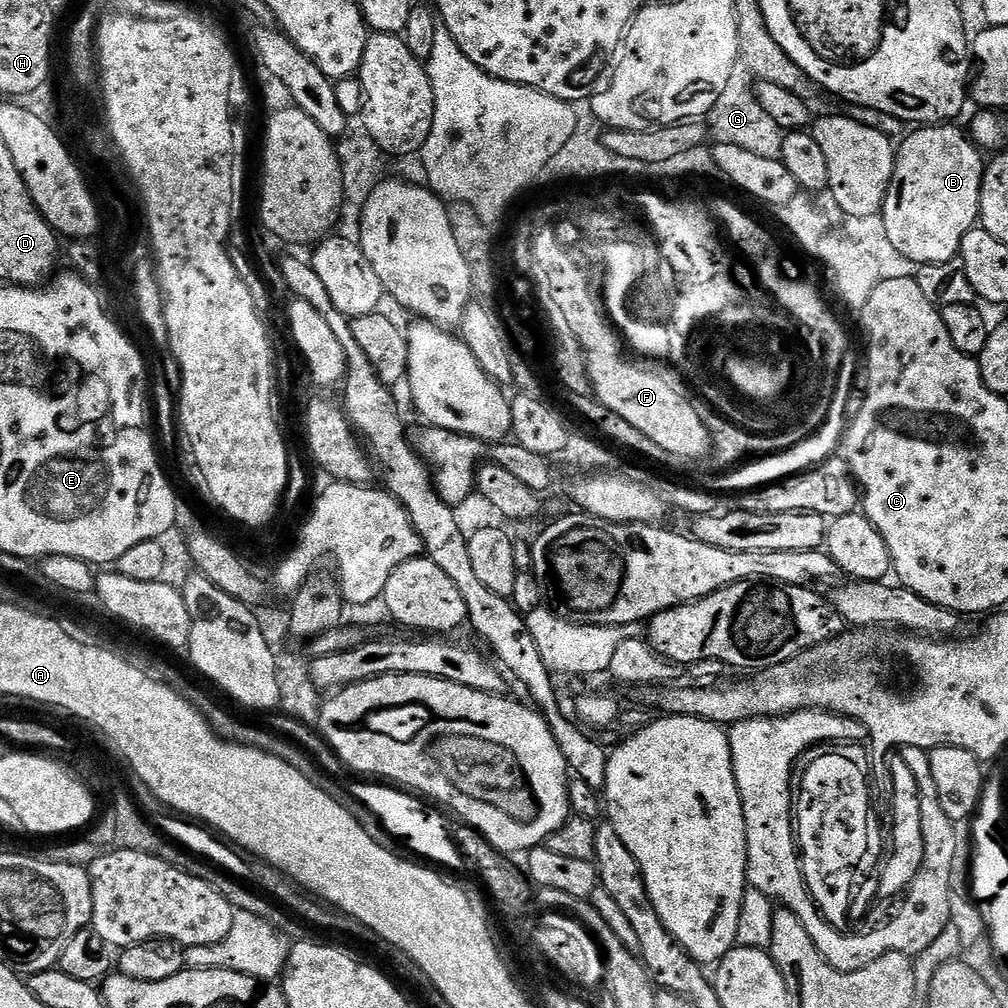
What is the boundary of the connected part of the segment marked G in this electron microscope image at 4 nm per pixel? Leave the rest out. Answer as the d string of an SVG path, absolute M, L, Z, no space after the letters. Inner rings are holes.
M744 70L733 72L730 82L726 82L726 90L722 90L718 102L708 113L706 124L710 129L711 139L712 136L714 138L713 141L742 146L742 150L750 150L750 154L758 154L758 158L780 158L785 133L778 126L778 122L774 122L774 118L770 118L766 110L762 110L756 97L753 77Z

